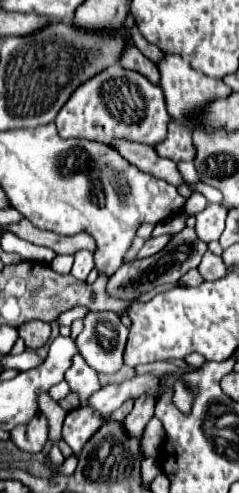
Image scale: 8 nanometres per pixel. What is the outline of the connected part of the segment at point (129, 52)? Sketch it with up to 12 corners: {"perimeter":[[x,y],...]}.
{"perimeter":[[128,44],[120,66],[140,72],[152,84],[160,70],[134,44]]}

